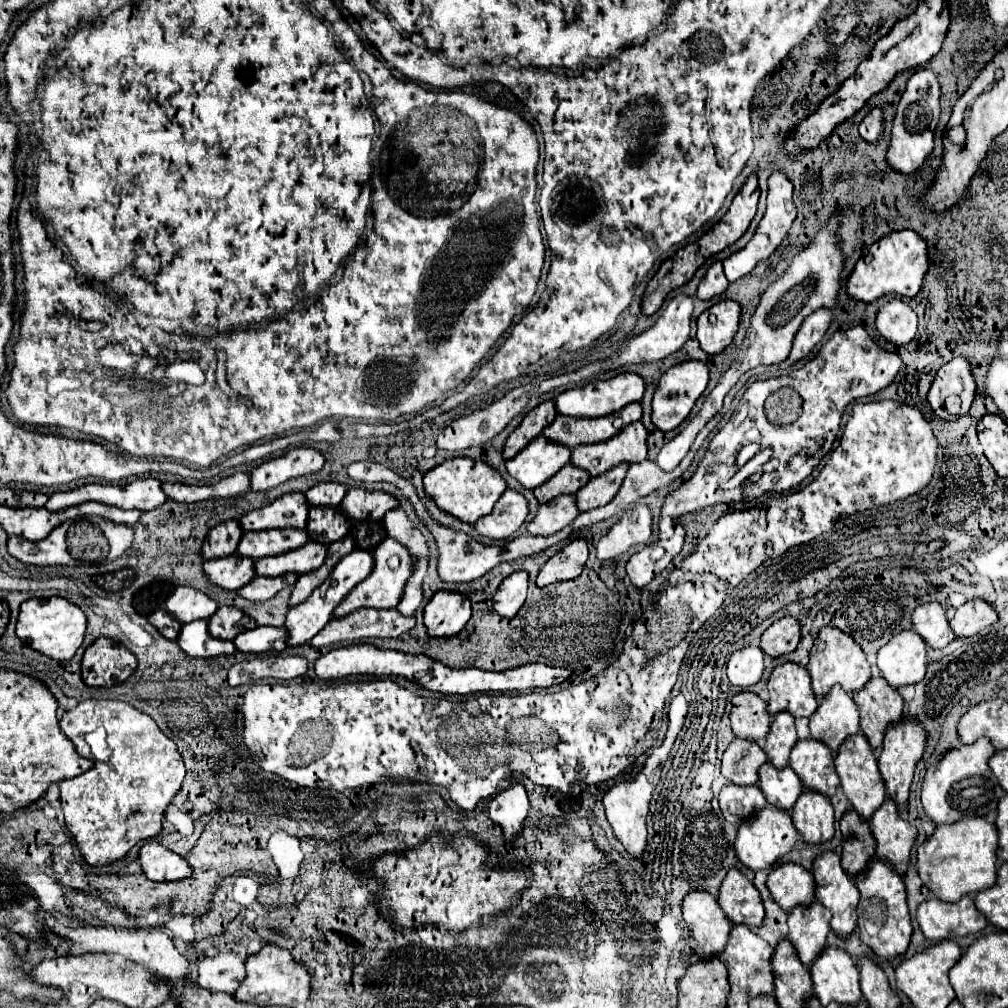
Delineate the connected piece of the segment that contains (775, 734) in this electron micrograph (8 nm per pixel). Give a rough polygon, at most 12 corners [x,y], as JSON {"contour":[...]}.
{"contour":[[789,712],[773,718],[765,754],[775,768],[789,764],[797,742],[795,718]]}

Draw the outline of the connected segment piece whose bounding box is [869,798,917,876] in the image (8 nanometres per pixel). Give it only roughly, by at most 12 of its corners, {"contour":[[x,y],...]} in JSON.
{"contour":[[889,798],[869,826],[877,860],[901,876],[909,868],[917,828],[901,820]]}

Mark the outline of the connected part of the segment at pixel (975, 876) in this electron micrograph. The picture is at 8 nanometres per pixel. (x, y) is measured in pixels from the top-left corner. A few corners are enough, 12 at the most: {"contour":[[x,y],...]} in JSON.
{"contour":[[939,824],[919,876],[945,902],[997,880],[997,826]]}

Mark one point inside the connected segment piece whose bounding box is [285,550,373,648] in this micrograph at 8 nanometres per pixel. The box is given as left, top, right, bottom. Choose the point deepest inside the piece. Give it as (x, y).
(303, 621)

